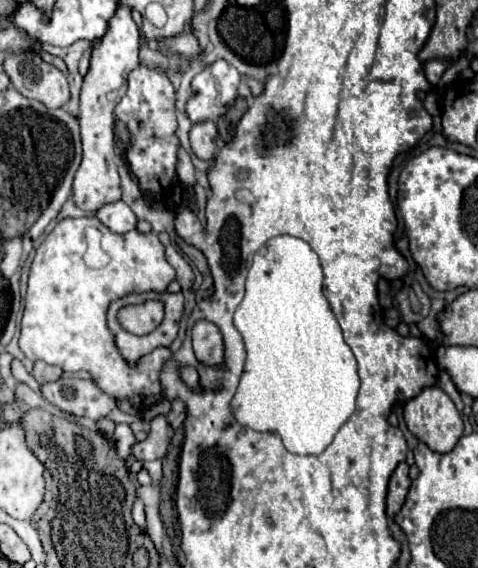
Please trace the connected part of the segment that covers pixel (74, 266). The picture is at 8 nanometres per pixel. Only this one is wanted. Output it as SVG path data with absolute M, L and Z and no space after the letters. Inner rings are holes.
M82 217L82 219L64 219L60 221L42 245L36 251L36 257L30 267L28 279L28 295L26 295L26 311L22 319L22 333L20 333L20 349L32 361L46 361L48 365L58 365L66 373L88 371L90 377L98 383L98 387L114 399L128 399L136 409L146 411L164 399L164 389L160 383L160 373L164 363L172 357L172 351L154 349L152 353L140 357L134 365L128 363L114 341L114 333L106 323L106 313L112 301L126 297L128 293L146 293L156 291L162 293L174 281L176 271L166 261L164 245L158 241L154 231L140 233L130 231L124 235L112 233L106 229L96 217Z

